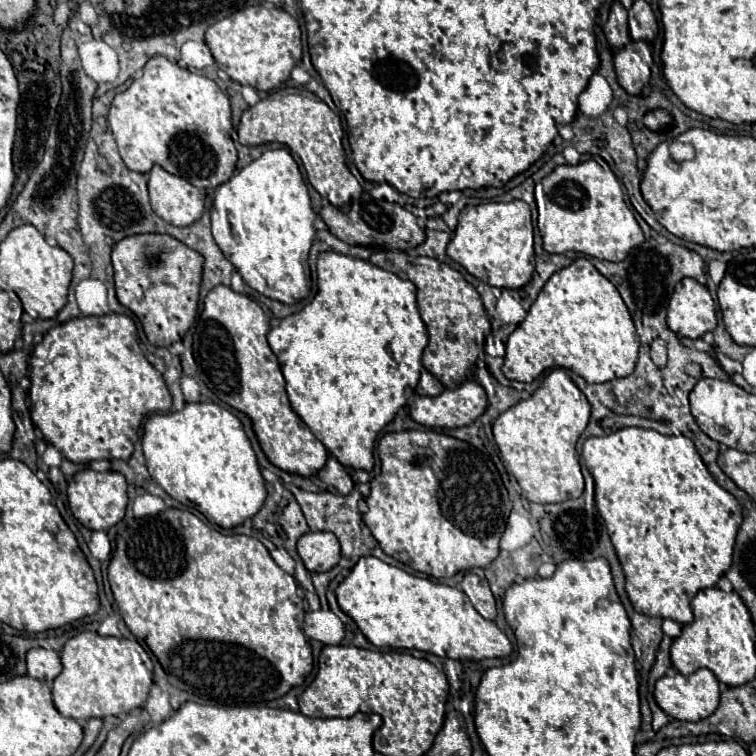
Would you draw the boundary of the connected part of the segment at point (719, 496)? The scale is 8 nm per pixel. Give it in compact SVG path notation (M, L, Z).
M622 428L602 438L588 438L582 458L594 478L596 510L606 522L634 610L646 616L670 618L678 624L690 624L692 596L702 588L716 586L718 578L732 564L732 548L742 524L738 500L716 484L694 442L686 436L666 436L646 428Z

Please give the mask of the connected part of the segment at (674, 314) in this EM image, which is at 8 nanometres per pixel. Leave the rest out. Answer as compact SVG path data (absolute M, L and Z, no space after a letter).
M694 278L676 284L668 304L668 328L684 338L702 338L716 328L716 308L706 286Z

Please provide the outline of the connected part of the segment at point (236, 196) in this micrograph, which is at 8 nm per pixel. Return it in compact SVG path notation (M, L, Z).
M284 148L266 150L258 160L244 166L228 182L220 184L216 188L210 216L216 244L220 246L224 256L228 256L228 260L234 264L234 268L240 272L250 288L284 304L296 304L298 300L308 296L309 287L304 265L316 236L316 214L312 212L308 188L290 152L286 152Z

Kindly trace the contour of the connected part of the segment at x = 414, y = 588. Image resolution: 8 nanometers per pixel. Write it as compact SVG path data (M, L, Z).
M364 556L356 562L338 586L336 598L342 612L358 624L362 634L374 646L414 648L454 660L504 658L512 652L506 634L492 620L482 618L460 588L408 574L374 556Z

